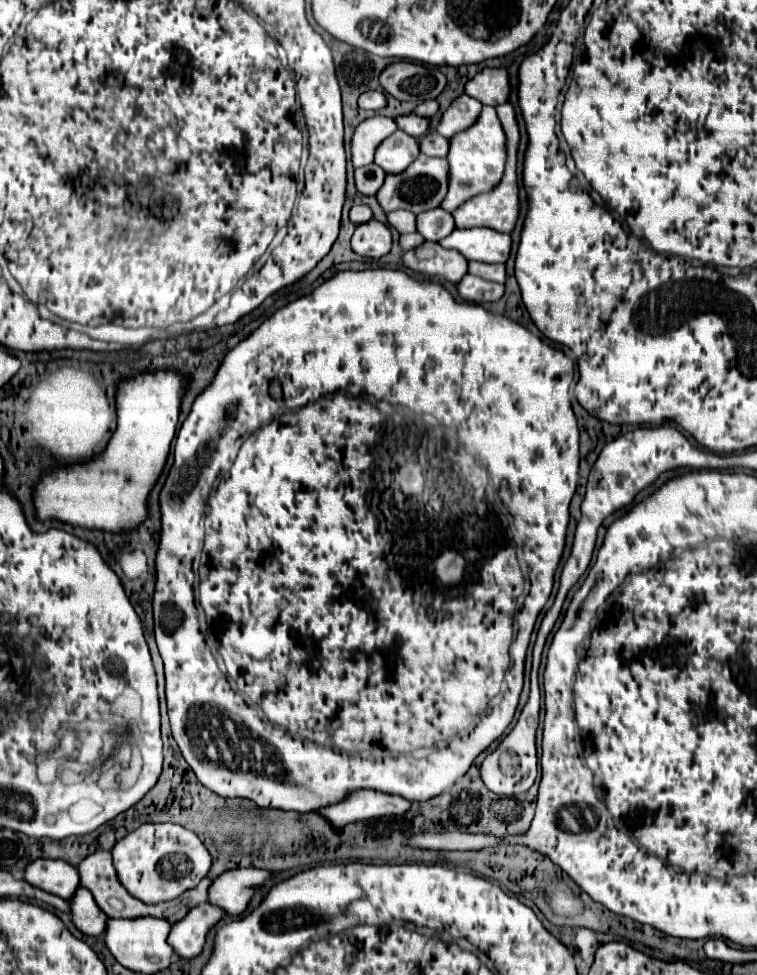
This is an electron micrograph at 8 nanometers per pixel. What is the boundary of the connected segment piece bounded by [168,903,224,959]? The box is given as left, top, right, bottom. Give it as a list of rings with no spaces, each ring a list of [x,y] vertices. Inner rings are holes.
[[[210,903],[192,907],[182,921],[176,921],[172,925],[168,935],[168,945],[172,945],[174,953],[182,959],[196,957],[204,947],[208,929],[214,927],[222,915],[224,913],[220,913],[220,909],[216,909]]]

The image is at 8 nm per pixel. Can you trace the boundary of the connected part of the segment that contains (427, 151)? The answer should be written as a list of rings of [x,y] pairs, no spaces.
[[[426,133],[420,139],[420,151],[428,157],[446,157],[448,155],[448,139],[438,133]]]

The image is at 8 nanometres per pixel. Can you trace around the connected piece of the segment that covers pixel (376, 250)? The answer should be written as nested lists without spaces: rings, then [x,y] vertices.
[[[368,221],[356,227],[352,235],[352,251],[364,257],[382,257],[392,247],[392,235],[380,221]]]

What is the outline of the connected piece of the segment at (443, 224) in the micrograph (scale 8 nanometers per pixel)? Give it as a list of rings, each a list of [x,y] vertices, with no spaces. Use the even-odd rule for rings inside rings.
[[[440,207],[416,215],[416,231],[426,241],[440,241],[448,233],[452,233],[452,229],[454,229],[452,215]]]

